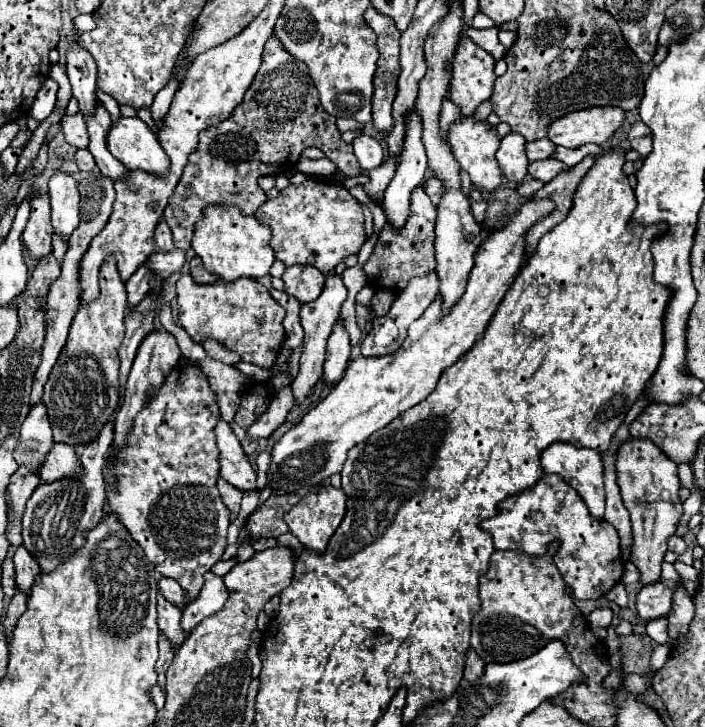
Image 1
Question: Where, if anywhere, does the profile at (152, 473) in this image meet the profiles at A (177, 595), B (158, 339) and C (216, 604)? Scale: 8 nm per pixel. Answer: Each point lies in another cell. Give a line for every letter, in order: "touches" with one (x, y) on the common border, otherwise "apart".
A: touches (179, 586)
B: touches (144, 407)
C: touches (200, 590)

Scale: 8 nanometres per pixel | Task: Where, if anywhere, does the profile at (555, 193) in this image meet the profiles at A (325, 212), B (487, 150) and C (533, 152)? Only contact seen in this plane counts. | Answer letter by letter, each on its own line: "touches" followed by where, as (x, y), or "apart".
A: apart
B: apart
C: apart

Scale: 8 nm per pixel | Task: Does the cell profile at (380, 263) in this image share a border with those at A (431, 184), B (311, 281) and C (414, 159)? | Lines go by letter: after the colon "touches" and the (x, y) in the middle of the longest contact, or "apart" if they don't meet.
A: touches (427, 195)
B: apart
C: touches (409, 211)

